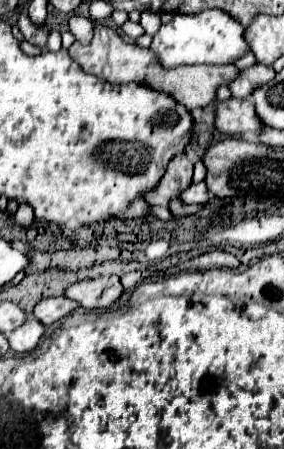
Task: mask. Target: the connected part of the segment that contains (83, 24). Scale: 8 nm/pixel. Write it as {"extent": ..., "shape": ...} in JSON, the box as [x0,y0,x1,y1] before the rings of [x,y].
{"extent":[70,16,94,44],"shape":[[[72,16],[72,18],[70,18],[70,32],[74,34],[74,38],[76,38],[80,44],[88,44],[90,38],[92,38],[92,32],[94,32],[94,24],[92,24],[90,18]]]}

